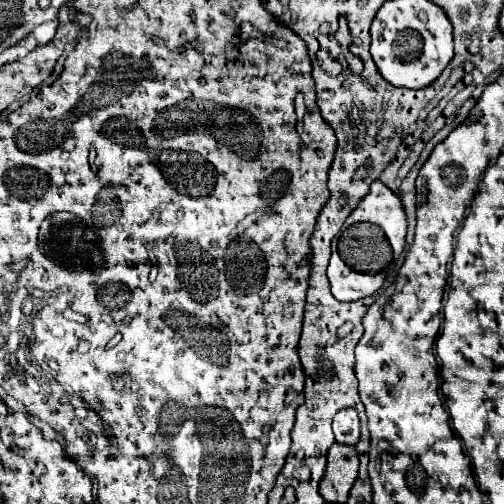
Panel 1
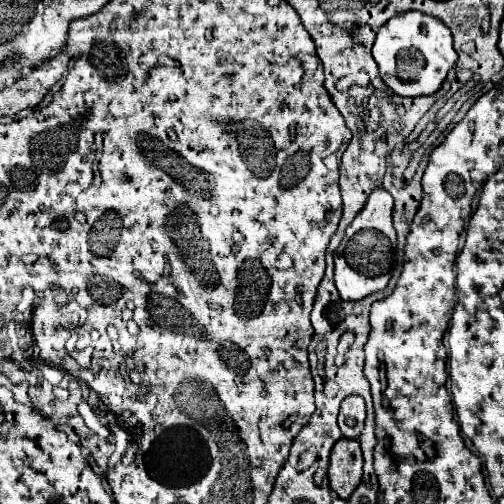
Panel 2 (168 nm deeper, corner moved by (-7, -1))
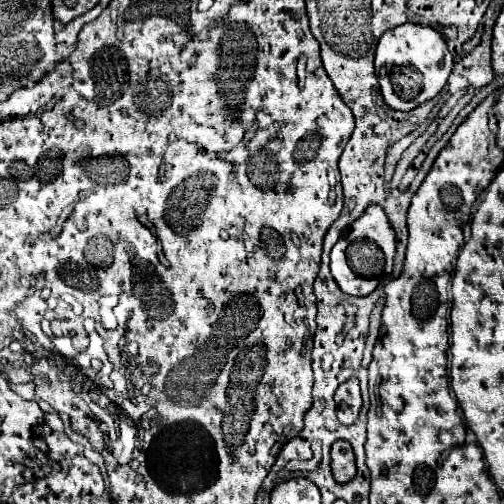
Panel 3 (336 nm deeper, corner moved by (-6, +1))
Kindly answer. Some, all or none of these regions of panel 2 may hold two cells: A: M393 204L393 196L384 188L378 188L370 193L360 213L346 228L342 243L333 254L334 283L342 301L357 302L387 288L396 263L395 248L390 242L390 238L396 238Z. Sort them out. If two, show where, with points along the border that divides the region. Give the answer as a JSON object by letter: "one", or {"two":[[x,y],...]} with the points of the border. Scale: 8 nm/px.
{"A":"one"}

